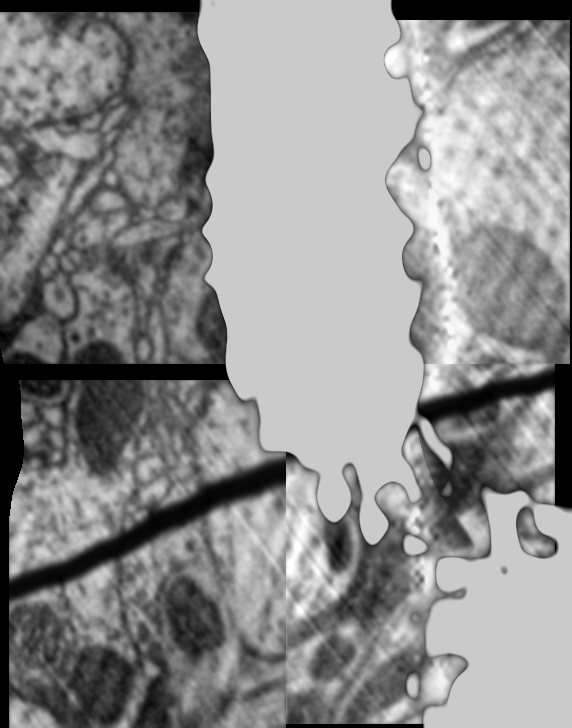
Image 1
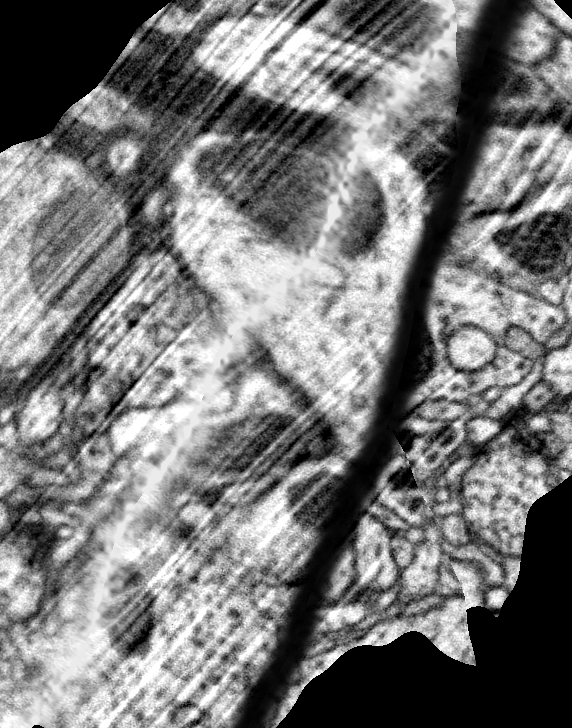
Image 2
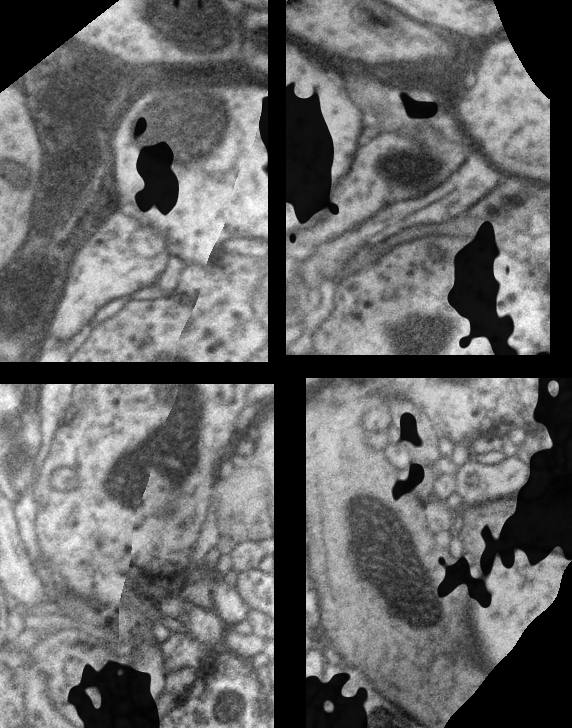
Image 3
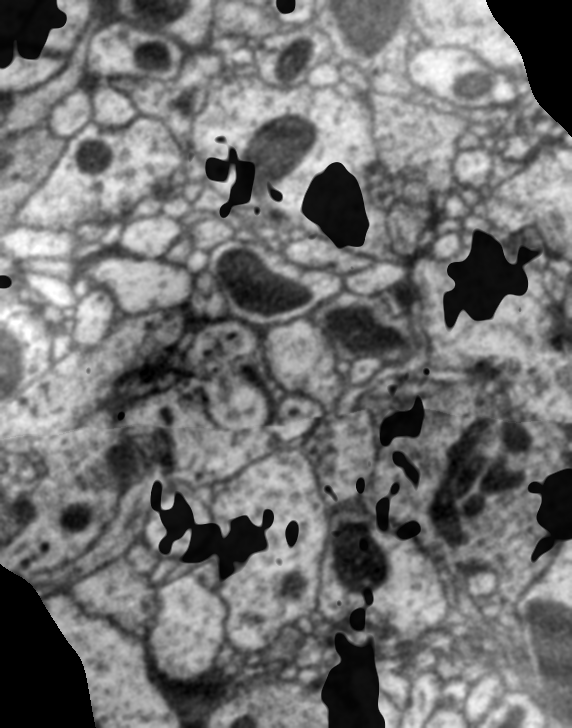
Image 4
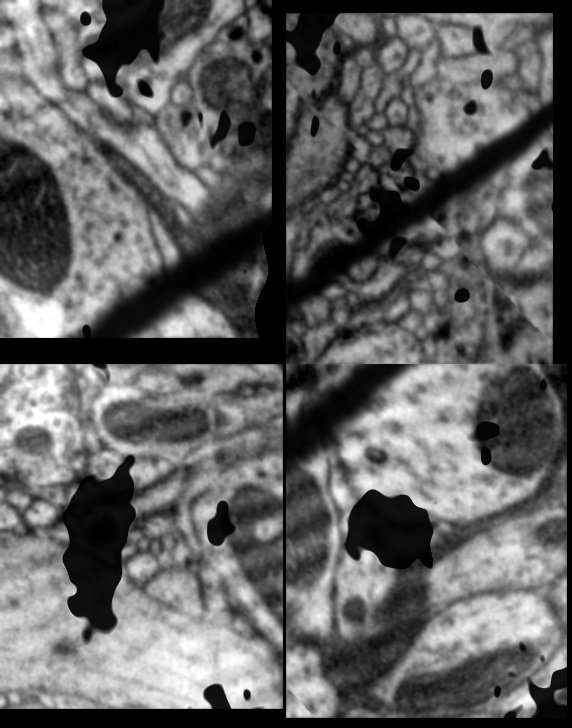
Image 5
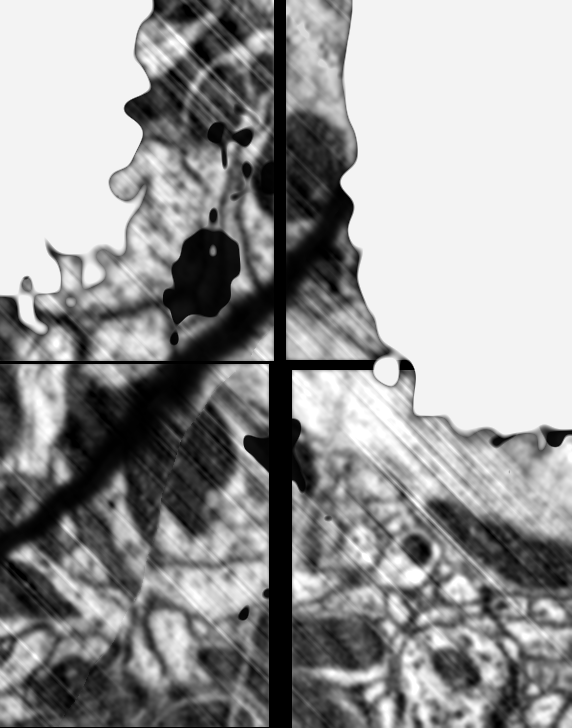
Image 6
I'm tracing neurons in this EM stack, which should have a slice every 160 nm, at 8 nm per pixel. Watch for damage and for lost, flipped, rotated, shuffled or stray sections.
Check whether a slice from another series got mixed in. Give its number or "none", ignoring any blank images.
4

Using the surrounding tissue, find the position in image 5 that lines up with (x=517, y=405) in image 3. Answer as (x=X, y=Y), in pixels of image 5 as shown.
(x=387, y=153)

